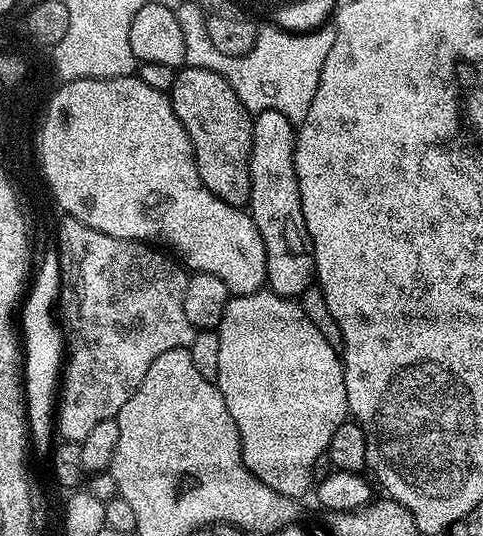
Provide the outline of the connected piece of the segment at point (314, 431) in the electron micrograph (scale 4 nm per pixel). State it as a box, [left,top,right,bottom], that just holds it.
[217,291,349,498]

